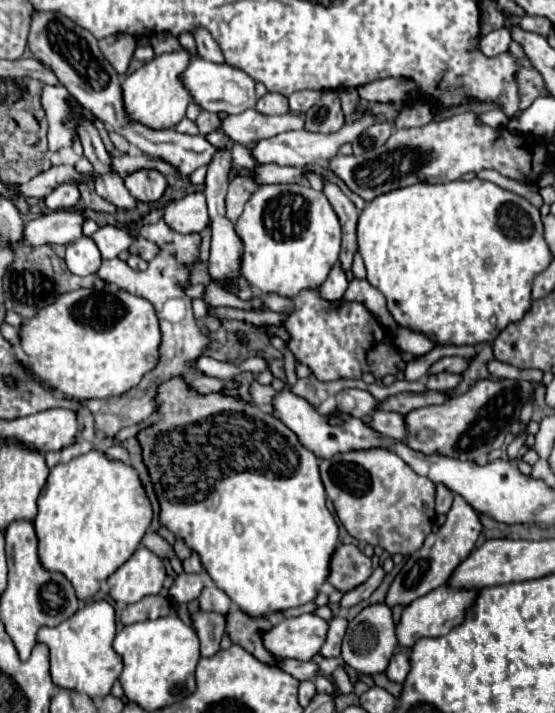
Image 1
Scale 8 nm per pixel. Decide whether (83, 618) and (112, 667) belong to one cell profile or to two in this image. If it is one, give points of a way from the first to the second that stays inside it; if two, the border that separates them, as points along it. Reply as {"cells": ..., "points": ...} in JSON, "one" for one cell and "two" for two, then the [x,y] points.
{"cells":"one","points":[[88,625],[90,637]]}

